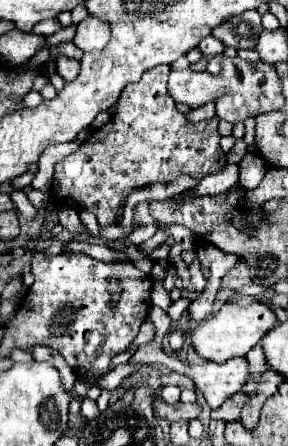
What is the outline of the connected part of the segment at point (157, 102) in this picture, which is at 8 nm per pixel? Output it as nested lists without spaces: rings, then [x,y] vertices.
[[[157,65],[145,71],[137,83],[129,83],[121,91],[111,121],[83,141],[73,155],[55,165],[53,193],[91,211],[101,227],[121,221],[121,209],[135,189],[155,183],[169,185],[179,175],[201,179],[227,165],[225,153],[219,145],[219,119],[213,117],[209,121],[189,123],[187,117],[175,109],[175,101],[169,97],[167,82],[170,71],[168,65]]]

